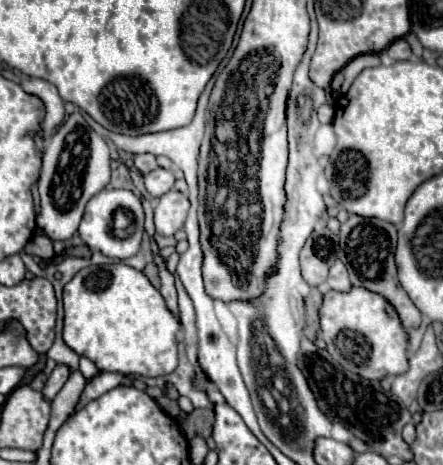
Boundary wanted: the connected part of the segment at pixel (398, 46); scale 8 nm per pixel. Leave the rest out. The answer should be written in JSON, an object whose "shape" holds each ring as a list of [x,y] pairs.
{"shape":[[[404,38],[392,42],[388,48],[386,48],[386,54],[392,58],[392,60],[408,60],[412,56],[412,50],[408,46],[408,42]]]}

